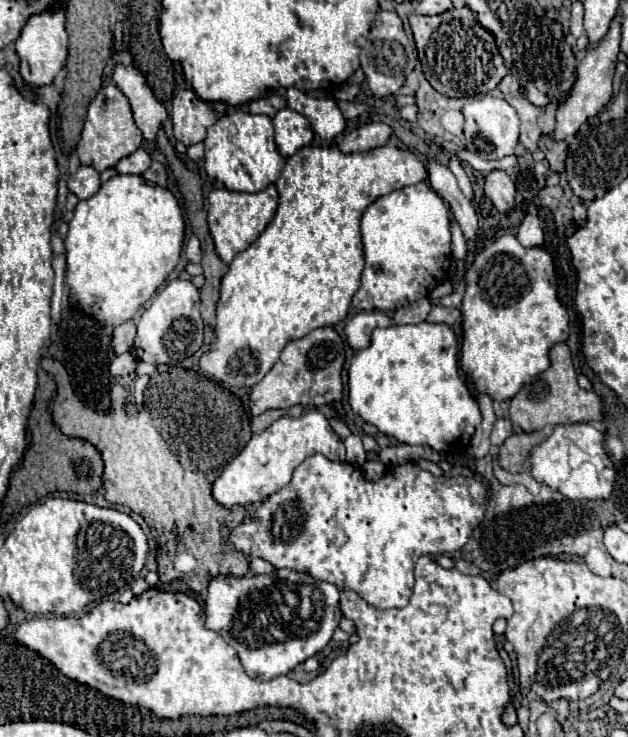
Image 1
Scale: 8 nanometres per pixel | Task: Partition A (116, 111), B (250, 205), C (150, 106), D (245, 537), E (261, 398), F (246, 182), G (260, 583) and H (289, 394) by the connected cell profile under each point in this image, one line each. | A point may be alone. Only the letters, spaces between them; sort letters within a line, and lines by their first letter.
A
B
C
D
E H
F
G

